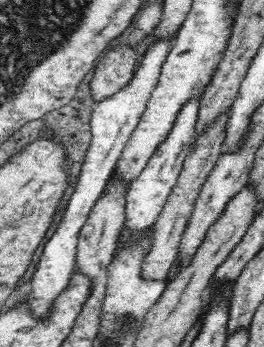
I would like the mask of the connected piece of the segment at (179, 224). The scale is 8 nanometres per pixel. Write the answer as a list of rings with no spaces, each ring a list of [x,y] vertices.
[[[232,105],[229,106],[229,109],[223,110],[214,120],[211,120],[202,129],[202,132],[196,134],[189,153],[182,163],[179,177],[155,221],[155,235],[151,241],[151,249],[145,255],[145,261],[141,263],[143,264],[141,274],[145,278],[151,280],[165,279],[172,261],[177,258],[181,237],[187,229],[191,215],[193,215],[197,196],[201,193],[201,187],[214,168],[217,158],[222,154],[221,147],[227,139],[227,121],[231,119],[231,109]]]

